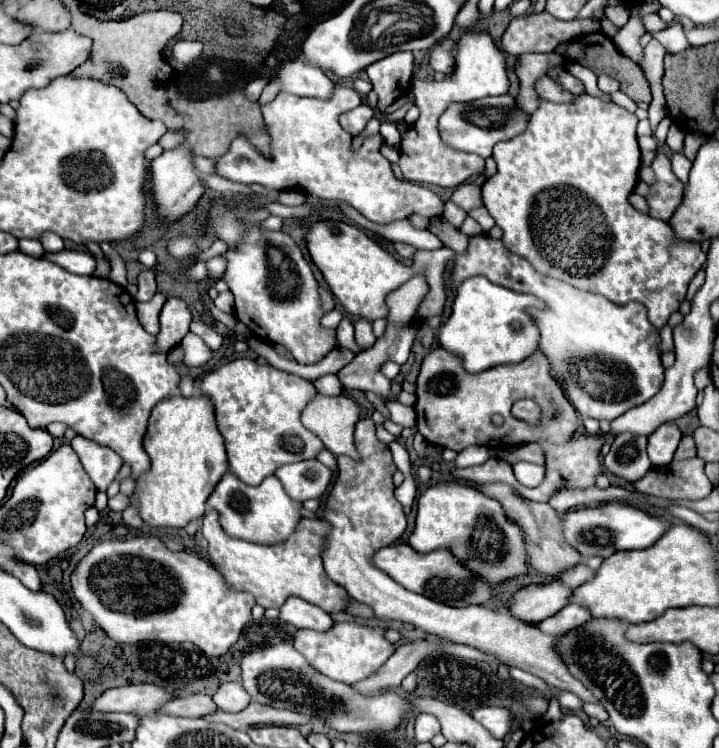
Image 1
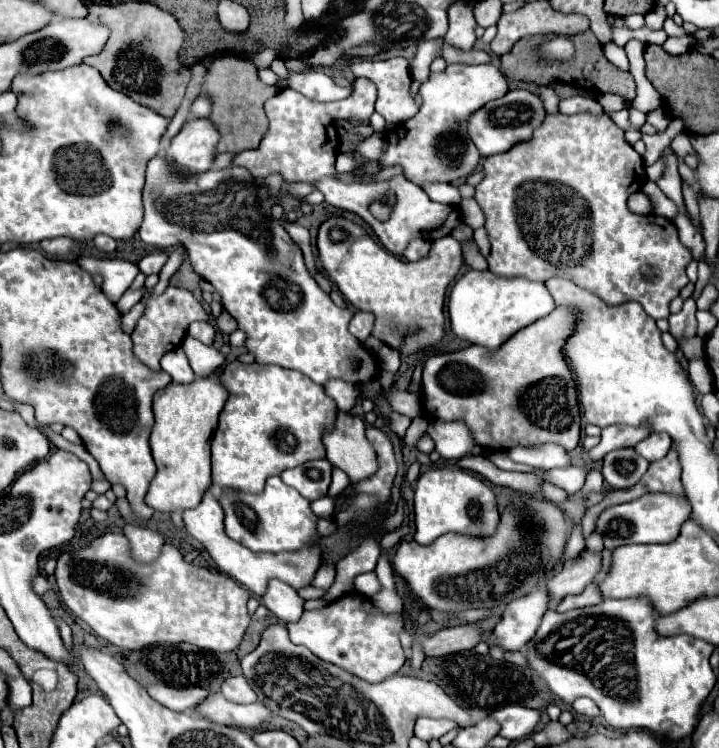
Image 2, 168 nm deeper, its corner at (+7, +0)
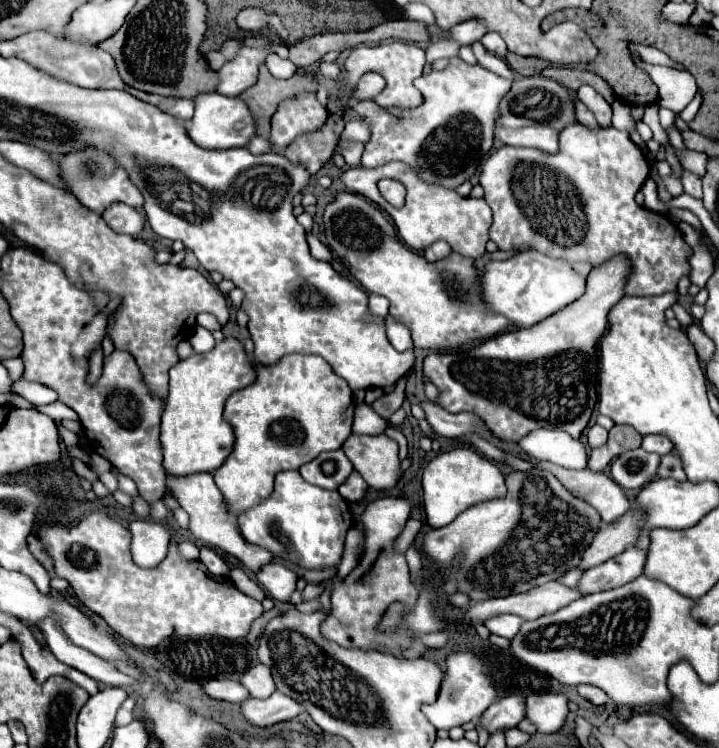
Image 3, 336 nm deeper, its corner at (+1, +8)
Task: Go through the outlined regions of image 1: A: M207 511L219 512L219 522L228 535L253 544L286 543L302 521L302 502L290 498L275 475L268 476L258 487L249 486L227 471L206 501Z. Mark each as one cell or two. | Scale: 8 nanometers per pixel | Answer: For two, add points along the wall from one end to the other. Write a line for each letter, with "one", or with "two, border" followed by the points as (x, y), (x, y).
A: one

